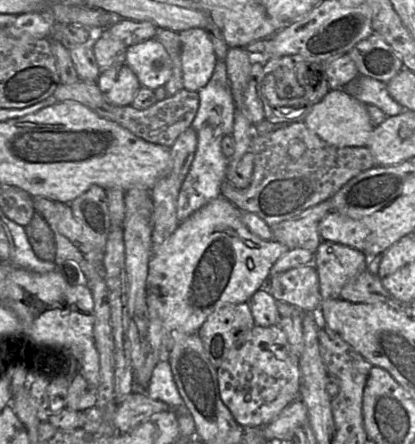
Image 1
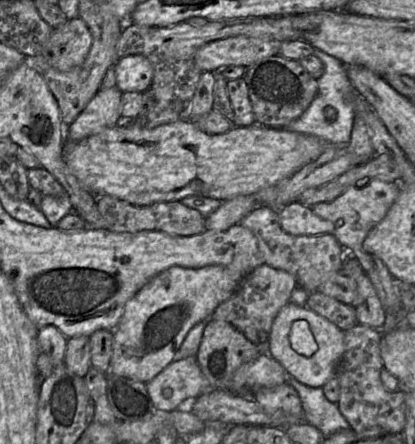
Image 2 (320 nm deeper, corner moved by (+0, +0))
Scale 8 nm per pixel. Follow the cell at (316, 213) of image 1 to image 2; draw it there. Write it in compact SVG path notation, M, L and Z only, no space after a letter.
M269 205L258 206L247 214L240 223L257 238L258 248L264 263L290 273L297 284L309 293L318 288L332 274L340 272L346 250L332 234L295 236L285 232L279 223L278 208Z

